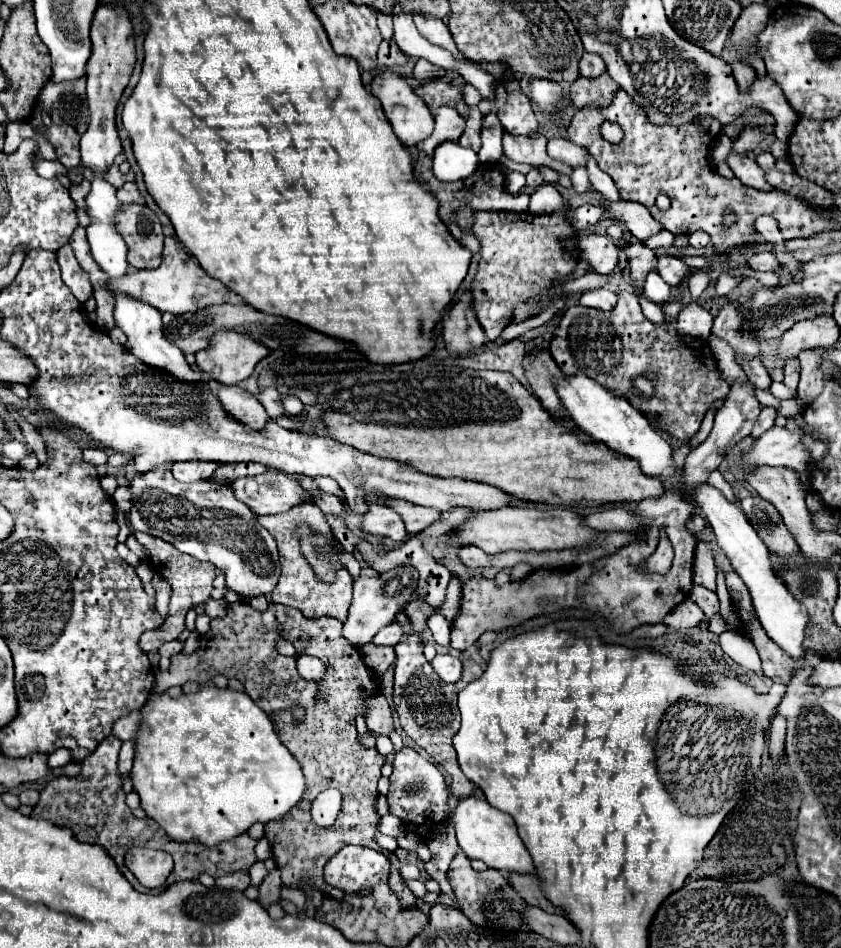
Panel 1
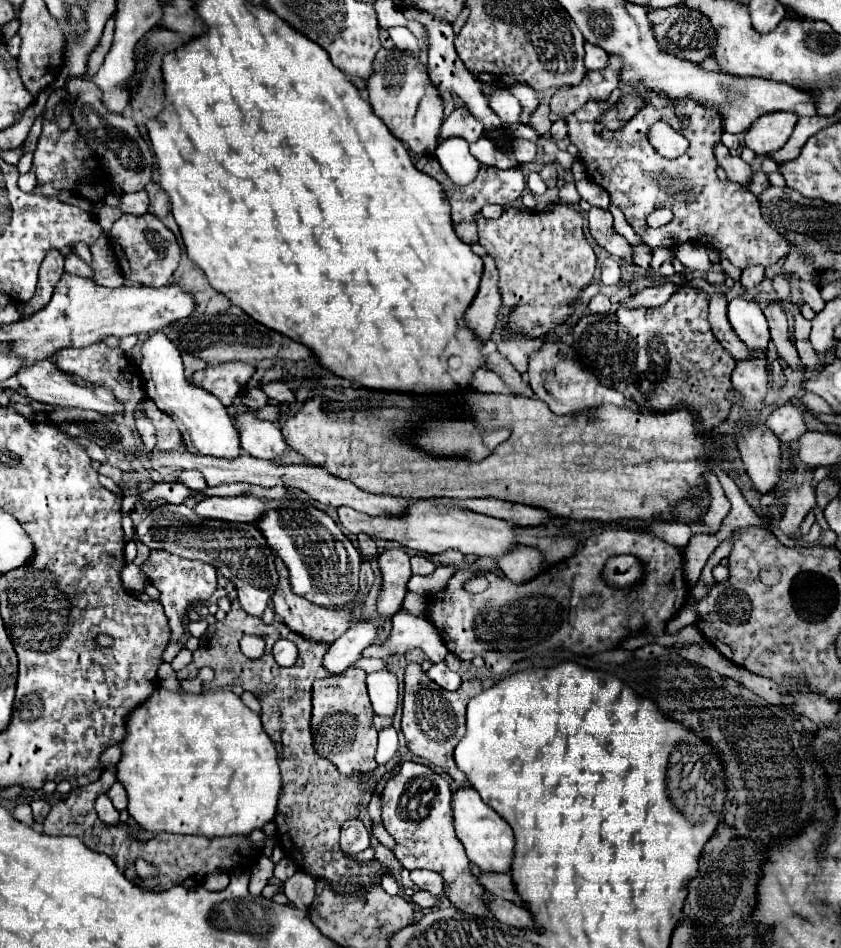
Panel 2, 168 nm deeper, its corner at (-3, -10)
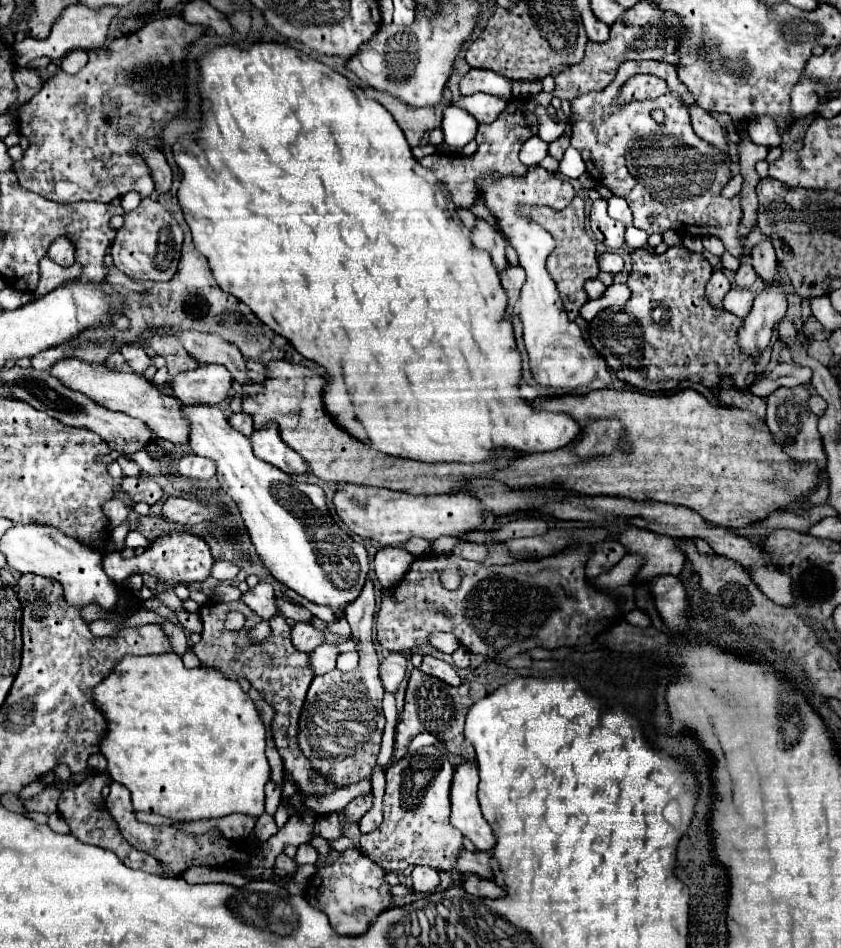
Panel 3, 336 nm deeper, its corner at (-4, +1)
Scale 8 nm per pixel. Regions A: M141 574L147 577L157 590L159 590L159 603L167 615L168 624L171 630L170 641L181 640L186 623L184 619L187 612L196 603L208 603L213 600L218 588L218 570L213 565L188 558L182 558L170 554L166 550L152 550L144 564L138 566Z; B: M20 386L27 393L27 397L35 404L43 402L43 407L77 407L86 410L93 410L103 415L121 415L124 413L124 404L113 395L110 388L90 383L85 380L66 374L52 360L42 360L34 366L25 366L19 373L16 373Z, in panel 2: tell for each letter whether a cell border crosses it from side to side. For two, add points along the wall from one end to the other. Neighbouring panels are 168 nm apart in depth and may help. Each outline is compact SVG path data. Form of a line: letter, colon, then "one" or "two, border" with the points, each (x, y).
A: one
B: one

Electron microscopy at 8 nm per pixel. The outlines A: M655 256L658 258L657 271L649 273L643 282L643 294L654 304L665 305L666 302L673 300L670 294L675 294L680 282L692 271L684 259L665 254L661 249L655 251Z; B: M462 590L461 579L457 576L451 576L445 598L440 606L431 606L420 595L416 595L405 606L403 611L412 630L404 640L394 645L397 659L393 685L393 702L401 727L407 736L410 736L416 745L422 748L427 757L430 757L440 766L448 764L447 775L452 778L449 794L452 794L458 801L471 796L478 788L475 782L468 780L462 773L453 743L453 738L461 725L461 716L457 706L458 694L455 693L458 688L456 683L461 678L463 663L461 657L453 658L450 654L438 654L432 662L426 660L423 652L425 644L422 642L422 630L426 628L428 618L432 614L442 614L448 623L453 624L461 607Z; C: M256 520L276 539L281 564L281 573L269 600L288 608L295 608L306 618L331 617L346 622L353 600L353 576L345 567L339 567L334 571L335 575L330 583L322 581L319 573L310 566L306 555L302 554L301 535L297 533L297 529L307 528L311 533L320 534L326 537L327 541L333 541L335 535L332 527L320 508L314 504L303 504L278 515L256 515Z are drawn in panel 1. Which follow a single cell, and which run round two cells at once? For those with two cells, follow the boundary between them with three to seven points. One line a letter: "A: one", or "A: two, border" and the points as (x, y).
A: two, border (657, 270), (661, 277), (674, 289)
B: two, border (431, 662), (430, 666), (442, 680), (455, 683)
C: one

